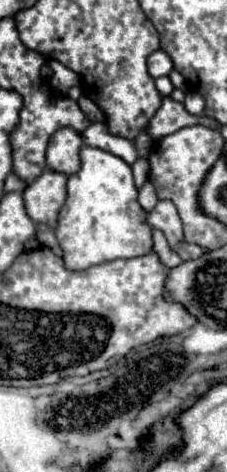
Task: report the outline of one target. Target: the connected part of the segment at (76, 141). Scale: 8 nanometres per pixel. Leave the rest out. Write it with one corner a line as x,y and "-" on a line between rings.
72,127
58,129
48,143
46,165
66,175
76,173
80,169
80,147
82,147
82,133
78,133

